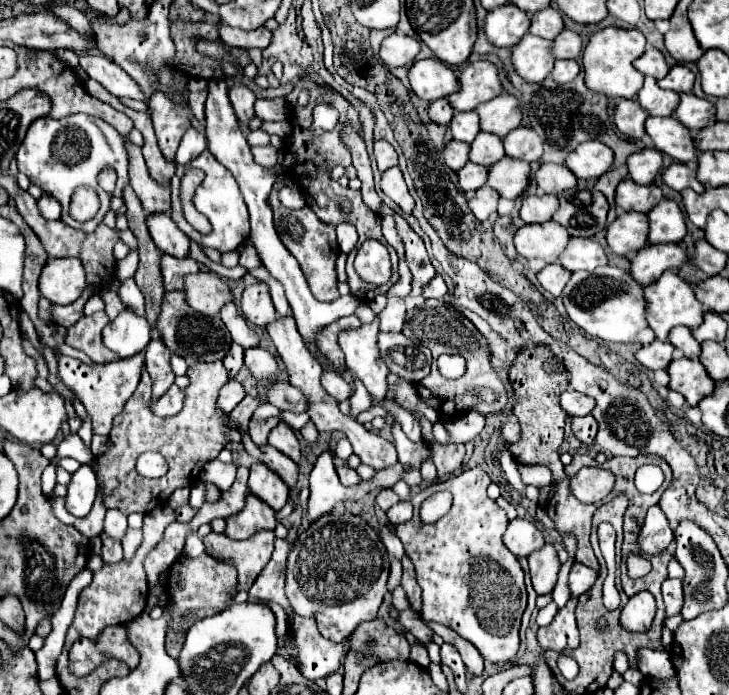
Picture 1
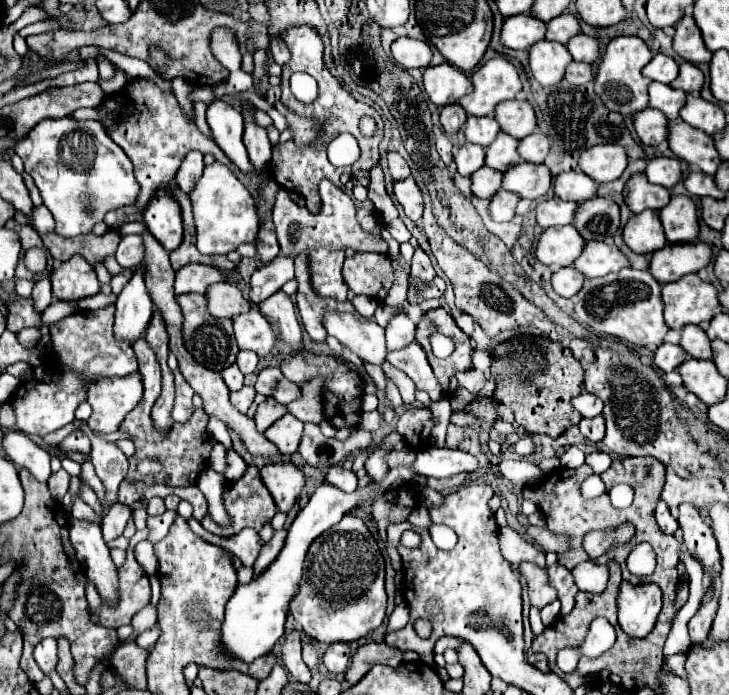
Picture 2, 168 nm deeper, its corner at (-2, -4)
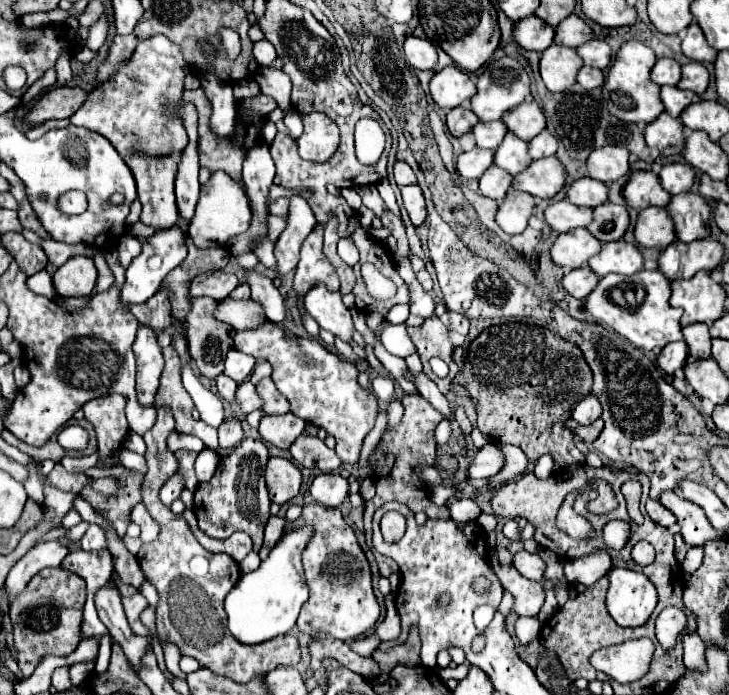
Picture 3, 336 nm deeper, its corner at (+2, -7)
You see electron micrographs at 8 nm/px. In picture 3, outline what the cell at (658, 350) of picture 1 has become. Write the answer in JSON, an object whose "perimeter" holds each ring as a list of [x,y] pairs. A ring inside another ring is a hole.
{"perimeter":[[[677,341],[677,343],[671,343],[671,345],[665,345],[665,347],[663,347],[663,351],[661,351],[659,357],[657,357],[657,363],[659,363],[659,367],[661,367],[665,373],[673,375],[677,369],[681,369],[681,367],[685,365],[687,353],[689,353],[687,343]]]}

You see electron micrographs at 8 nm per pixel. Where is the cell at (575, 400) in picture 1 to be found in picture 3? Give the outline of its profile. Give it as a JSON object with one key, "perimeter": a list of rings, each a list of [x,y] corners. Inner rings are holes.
{"perimeter":[[[587,395],[583,397],[575,411],[573,411],[573,419],[579,423],[579,425],[591,425],[595,419],[601,417],[601,405],[599,401],[593,397],[593,395]]]}

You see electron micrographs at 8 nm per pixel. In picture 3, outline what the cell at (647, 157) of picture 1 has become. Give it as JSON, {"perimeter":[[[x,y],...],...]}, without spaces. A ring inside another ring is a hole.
{"perimeter":[[[667,163],[659,171],[659,181],[667,193],[677,195],[691,189],[695,181],[695,171],[687,163]]]}

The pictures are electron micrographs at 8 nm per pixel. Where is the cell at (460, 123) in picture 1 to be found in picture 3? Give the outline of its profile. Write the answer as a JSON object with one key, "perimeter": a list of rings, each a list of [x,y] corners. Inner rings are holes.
{"perimeter":[[[489,121],[489,123],[477,123],[473,129],[471,129],[475,141],[477,141],[477,147],[481,149],[497,149],[499,143],[503,141],[505,133],[507,133],[507,127],[503,125],[503,121]]]}

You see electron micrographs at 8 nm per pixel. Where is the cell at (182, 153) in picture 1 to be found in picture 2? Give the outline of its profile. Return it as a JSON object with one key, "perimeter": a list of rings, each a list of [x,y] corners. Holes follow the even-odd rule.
{"perimeter":[[[189,152],[189,154],[183,158],[183,162],[181,162],[179,170],[177,170],[175,182],[177,182],[177,186],[179,186],[185,194],[189,194],[201,174],[203,174],[203,154],[199,154],[199,152]]]}

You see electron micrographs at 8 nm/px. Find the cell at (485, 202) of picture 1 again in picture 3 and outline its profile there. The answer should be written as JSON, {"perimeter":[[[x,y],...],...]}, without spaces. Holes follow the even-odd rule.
{"perimeter":[[[509,189],[505,199],[499,203],[495,221],[509,235],[523,233],[523,229],[527,227],[527,221],[531,217],[533,207],[535,207],[535,203],[533,203],[533,197],[529,193]]]}

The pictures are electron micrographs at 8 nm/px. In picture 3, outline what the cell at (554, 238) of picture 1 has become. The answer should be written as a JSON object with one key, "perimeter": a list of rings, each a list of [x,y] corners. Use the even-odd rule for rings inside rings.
{"perimeter":[[[571,229],[561,233],[551,245],[551,259],[565,269],[581,267],[589,257],[597,255],[601,243],[587,229]]]}

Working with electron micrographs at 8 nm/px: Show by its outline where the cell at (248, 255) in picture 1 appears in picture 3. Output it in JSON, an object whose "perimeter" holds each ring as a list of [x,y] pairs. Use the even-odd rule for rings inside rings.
{"perimeter":[[[269,217],[269,219],[267,219],[267,227],[269,227],[267,237],[269,237],[269,241],[271,241],[271,243],[275,243],[275,241],[279,239],[279,233],[283,233],[285,223],[283,223],[283,219],[281,219],[281,217]]]}

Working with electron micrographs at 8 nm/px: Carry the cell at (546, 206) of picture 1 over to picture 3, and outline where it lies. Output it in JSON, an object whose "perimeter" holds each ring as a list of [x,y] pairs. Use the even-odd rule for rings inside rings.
{"perimeter":[[[567,199],[551,203],[545,209],[545,221],[557,233],[563,233],[575,227],[587,227],[591,223],[591,217],[593,217],[593,209],[577,207]]]}

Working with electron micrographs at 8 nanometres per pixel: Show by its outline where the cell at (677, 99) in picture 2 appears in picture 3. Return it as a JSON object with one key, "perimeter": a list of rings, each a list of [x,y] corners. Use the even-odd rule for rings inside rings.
{"perimeter":[[[663,85],[659,97],[661,97],[661,103],[665,107],[665,113],[669,113],[671,117],[679,117],[681,111],[695,99],[695,93],[681,91],[681,89],[671,87],[671,85]]]}

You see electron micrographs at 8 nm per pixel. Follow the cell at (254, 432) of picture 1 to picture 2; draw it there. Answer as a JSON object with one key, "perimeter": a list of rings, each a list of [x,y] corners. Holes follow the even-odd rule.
{"perimeter":[[[269,398],[257,406],[255,424],[259,432],[265,432],[273,422],[277,422],[283,414],[287,414],[287,406],[279,404],[275,398]]]}

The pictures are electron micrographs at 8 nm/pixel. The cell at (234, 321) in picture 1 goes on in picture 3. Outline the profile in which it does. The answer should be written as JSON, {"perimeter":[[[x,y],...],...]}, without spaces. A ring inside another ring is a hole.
{"perimeter":[[[265,321],[255,329],[237,331],[235,349],[253,355],[255,359],[267,360],[272,366],[272,379],[279,393],[291,403],[291,413],[333,435],[337,439],[335,451],[343,463],[359,461],[363,439],[375,425],[379,405],[373,393],[359,387],[355,363],[339,359],[317,339],[287,337],[283,329],[271,321]]]}

